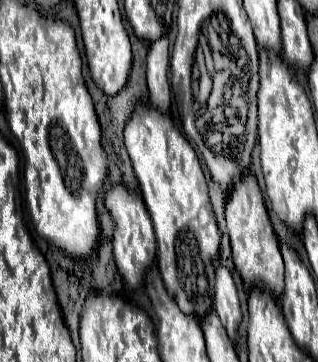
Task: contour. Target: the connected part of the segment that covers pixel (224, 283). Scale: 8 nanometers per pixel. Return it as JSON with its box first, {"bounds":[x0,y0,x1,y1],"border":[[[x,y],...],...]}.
{"bounds":[213,261,241,341],"border":[[[215,261],[213,267],[215,267],[215,301],[213,301],[213,307],[215,307],[223,327],[227,329],[231,341],[235,341],[237,339],[237,325],[241,321],[237,287],[235,287],[231,271],[225,265]]]}

